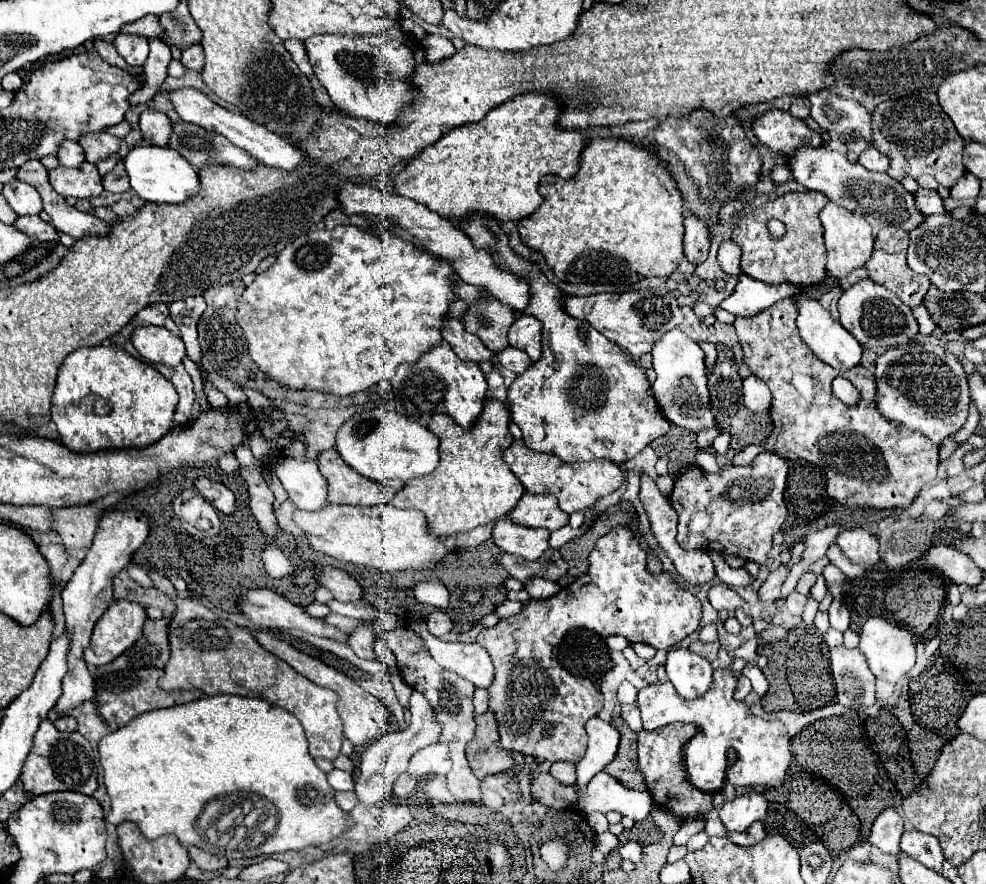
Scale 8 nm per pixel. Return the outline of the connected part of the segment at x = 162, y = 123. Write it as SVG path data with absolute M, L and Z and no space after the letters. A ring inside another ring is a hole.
M147 109L139 117L139 129L147 143L165 147L169 143L169 135L171 135L171 119L165 117L165 113Z

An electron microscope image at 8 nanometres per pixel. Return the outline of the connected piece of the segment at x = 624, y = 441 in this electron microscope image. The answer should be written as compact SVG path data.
M475 217L469 221L457 223L475 243L479 249L487 249L491 257L495 259L501 269L507 269L519 277L525 277L531 285L531 301L525 309L527 315L537 317L543 323L543 357L533 363L525 373L517 375L513 381L507 397L511 407L511 417L523 431L523 441L529 449L539 453L557 455L561 461L593 461L593 459L609 459L617 465L623 465L631 457L635 457L643 447L647 447L657 437L665 435L671 425L661 413L653 391L649 387L649 381L645 377L643 367L635 365L631 355L625 353L621 347L613 345L605 335L597 333L587 321L569 317L565 313L563 305L563 293L557 289L557 285L549 283L545 275L541 275L539 267L517 257L507 241L507 235L503 233L501 225L495 219L487 217Z

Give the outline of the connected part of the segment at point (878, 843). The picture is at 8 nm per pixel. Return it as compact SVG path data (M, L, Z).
M885 809L873 823L869 833L869 843L881 849L883 853L897 855L899 853L899 839L903 835L903 819L895 809Z

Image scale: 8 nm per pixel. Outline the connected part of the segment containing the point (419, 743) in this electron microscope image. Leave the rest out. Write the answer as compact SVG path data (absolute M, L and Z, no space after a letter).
M413 691L413 695L410 697L409 709L412 716L412 721L409 725L409 729L405 729L401 735L396 735L396 732L387 732L385 737L373 741L363 757L361 757L361 775L355 783L355 789L357 789L357 797L361 803L367 803L367 805L375 805L379 801L387 801L393 793L393 783L395 779L407 771L407 765L411 761L411 757L421 749L421 747L427 747L431 743L435 743L441 735L441 725L439 721L435 719L435 713L433 713L433 707L427 703L427 699L419 693L419 691Z

